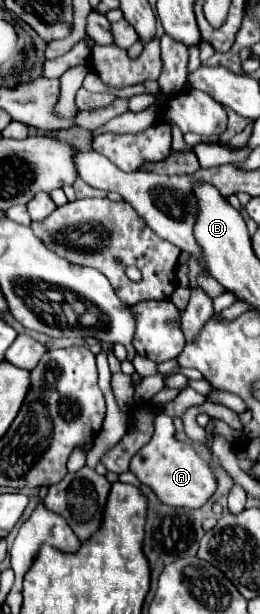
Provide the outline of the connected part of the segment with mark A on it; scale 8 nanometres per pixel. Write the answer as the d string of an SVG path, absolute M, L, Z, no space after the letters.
M158 413L154 415L154 435L152 439L132 457L130 471L140 479L140 483L150 485L162 503L172 507L202 507L216 491L216 479L210 465L196 455L192 445L174 439L172 417Z

